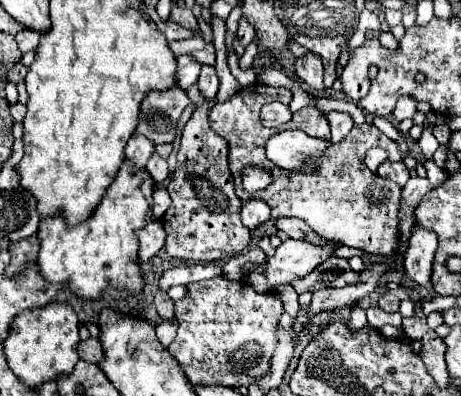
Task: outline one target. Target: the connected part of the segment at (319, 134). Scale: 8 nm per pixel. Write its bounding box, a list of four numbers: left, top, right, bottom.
[280,107,330,141]

